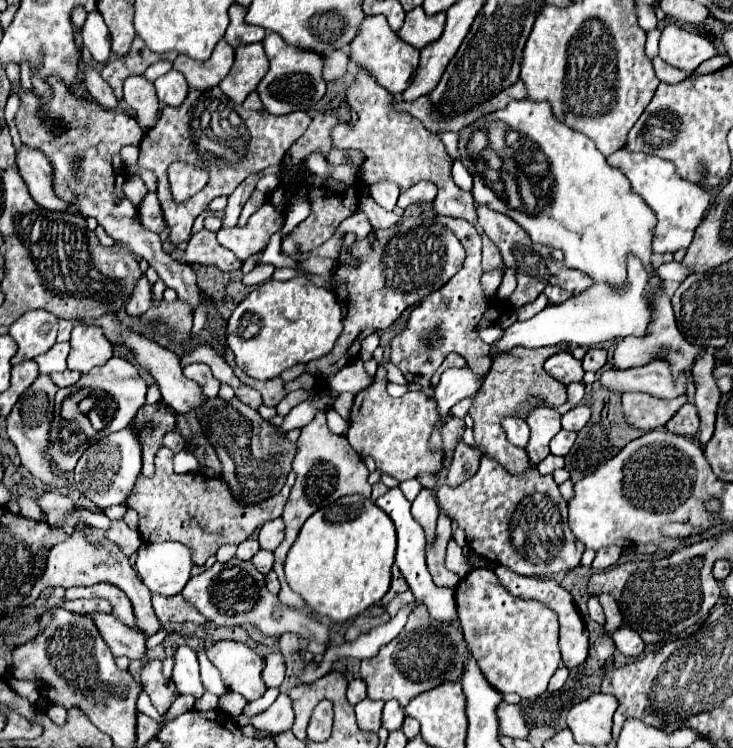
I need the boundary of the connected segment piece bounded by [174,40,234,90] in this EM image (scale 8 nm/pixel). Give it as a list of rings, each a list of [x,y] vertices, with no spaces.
[[[220,40],[216,44],[210,60],[196,62],[190,56],[180,54],[174,60],[174,68],[184,74],[190,88],[210,90],[210,88],[218,86],[228,76],[232,62],[234,62],[234,48],[226,40]]]

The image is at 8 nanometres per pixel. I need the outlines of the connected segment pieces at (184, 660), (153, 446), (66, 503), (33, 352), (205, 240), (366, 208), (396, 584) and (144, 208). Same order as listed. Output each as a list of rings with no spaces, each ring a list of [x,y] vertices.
[[[180,646],[174,654],[174,676],[176,688],[180,694],[190,694],[196,700],[200,700],[206,692],[202,680],[200,680],[200,664],[196,658],[196,652],[188,646]]]
[[[162,400],[156,404],[144,404],[130,422],[130,428],[136,430],[142,446],[142,474],[154,476],[154,456],[162,446],[162,438],[176,430],[176,414]]]
[[[44,492],[42,496],[38,496],[38,506],[46,514],[46,522],[50,524],[64,524],[76,508],[76,504],[68,496],[56,492]]]
[[[28,310],[10,326],[10,336],[18,344],[12,364],[32,360],[44,354],[56,342],[58,318],[46,310]]]
[[[200,230],[190,238],[190,244],[182,256],[182,262],[200,264],[200,266],[214,266],[222,272],[234,272],[242,268],[242,260],[234,256],[234,252],[222,248],[216,242],[216,234],[210,230]]]
[[[360,196],[360,210],[366,212],[366,216],[368,216],[368,220],[370,220],[374,230],[392,228],[392,226],[396,226],[402,220],[398,214],[388,212],[382,206],[378,206],[370,196]]]
[[[394,564],[391,568],[391,585],[390,590],[388,590],[388,594],[382,598],[382,604],[388,604],[396,594],[400,594],[400,592],[404,592],[404,590],[408,590],[408,584],[406,584],[406,580],[404,580],[404,576],[400,574],[400,570],[398,570],[398,566]]]
[[[148,192],[142,202],[138,204],[138,214],[136,214],[136,220],[140,222],[140,226],[144,230],[150,230],[150,232],[156,232],[160,234],[164,230],[164,220],[162,220],[162,210],[160,210],[160,204],[158,204],[158,198],[156,198],[156,192]]]

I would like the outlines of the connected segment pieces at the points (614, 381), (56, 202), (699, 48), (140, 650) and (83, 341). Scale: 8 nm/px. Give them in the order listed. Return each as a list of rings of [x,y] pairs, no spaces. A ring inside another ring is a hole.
[[[664,362],[648,364],[646,368],[630,368],[630,370],[604,370],[600,374],[600,382],[604,388],[614,390],[618,394],[626,392],[646,392],[656,398],[674,398],[686,392],[686,374],[678,380],[670,376],[670,368]]]
[[[22,146],[22,150],[16,154],[16,164],[18,164],[20,176],[28,184],[32,198],[42,208],[62,212],[62,210],[68,210],[72,206],[66,200],[58,198],[58,194],[54,192],[52,166],[50,166],[50,160],[42,152]]]
[[[668,24],[660,38],[660,58],[684,72],[694,72],[704,60],[716,56],[712,42],[700,34],[690,34],[676,24]]]
[[[94,612],[88,616],[94,620],[98,632],[106,640],[114,656],[128,656],[130,660],[136,660],[146,654],[146,636],[140,630],[128,628],[112,614]]]
[[[78,324],[72,330],[70,346],[72,350],[68,356],[68,370],[86,374],[94,366],[104,366],[112,358],[112,342],[96,324]]]

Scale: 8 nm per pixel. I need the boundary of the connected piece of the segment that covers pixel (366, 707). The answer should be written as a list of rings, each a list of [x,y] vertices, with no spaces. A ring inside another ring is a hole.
[[[364,698],[364,700],[354,708],[354,710],[356,710],[358,726],[360,726],[364,732],[378,732],[382,708],[384,708],[384,702],[382,702],[382,700],[374,702],[374,700],[370,700],[370,698]]]

